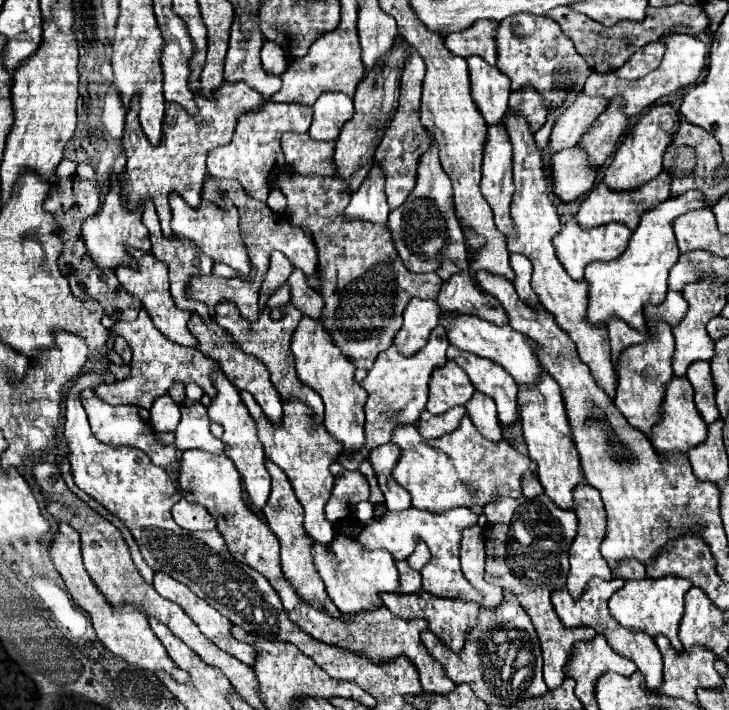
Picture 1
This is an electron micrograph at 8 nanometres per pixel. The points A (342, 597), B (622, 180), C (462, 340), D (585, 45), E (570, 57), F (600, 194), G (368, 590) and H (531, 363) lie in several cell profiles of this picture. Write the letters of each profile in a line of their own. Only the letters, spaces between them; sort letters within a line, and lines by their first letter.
A G
B
C H
D
E
F

